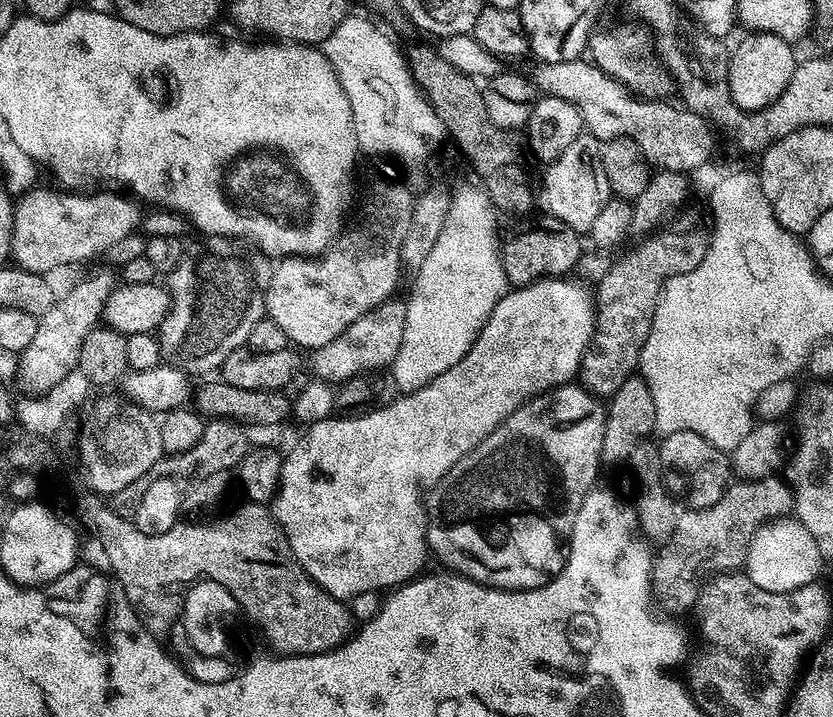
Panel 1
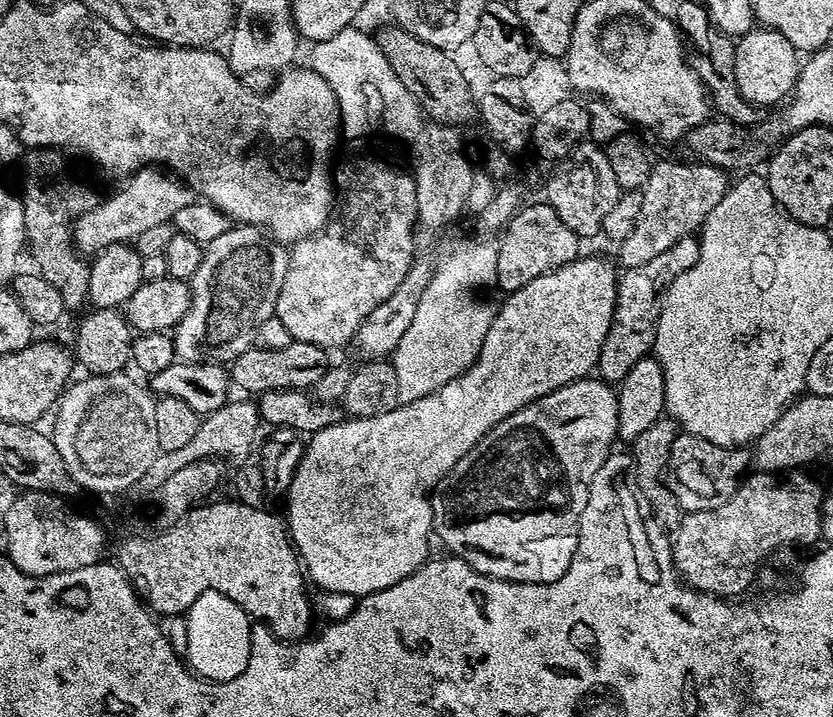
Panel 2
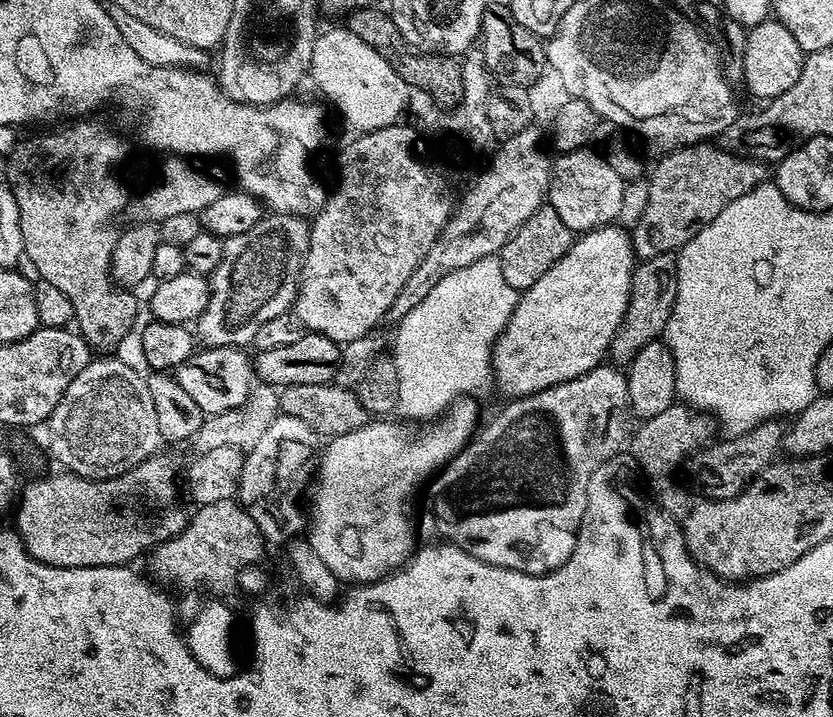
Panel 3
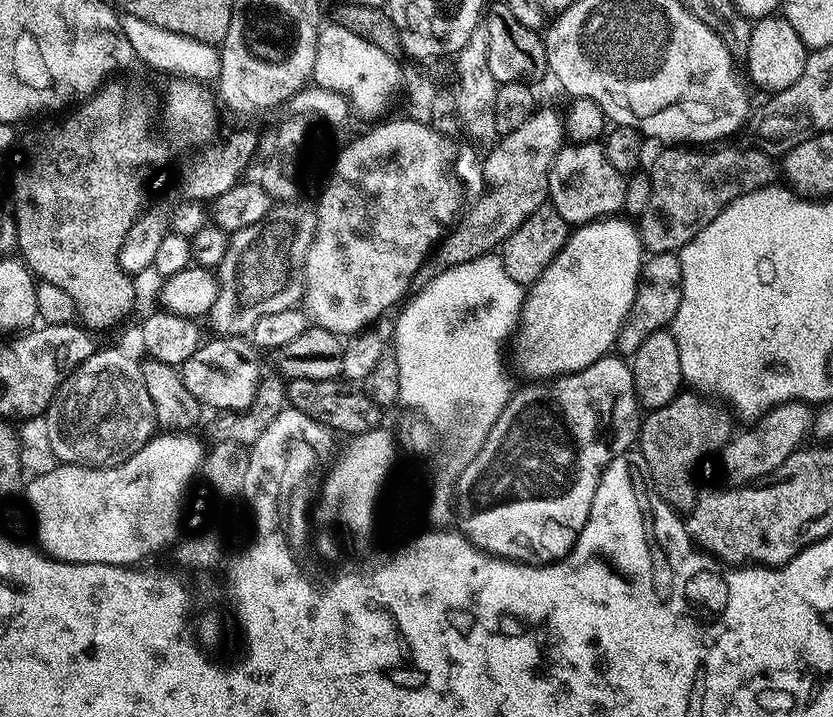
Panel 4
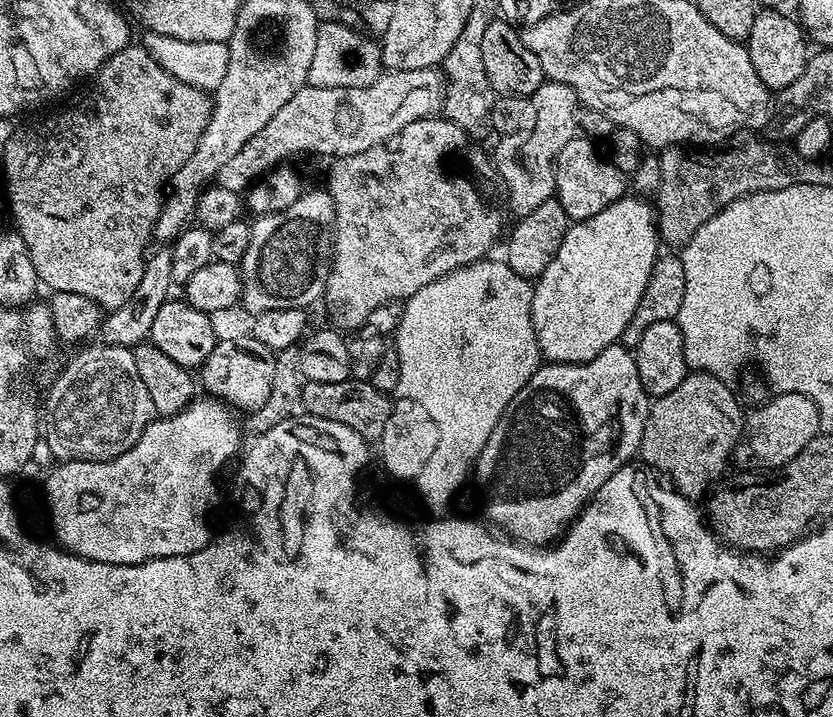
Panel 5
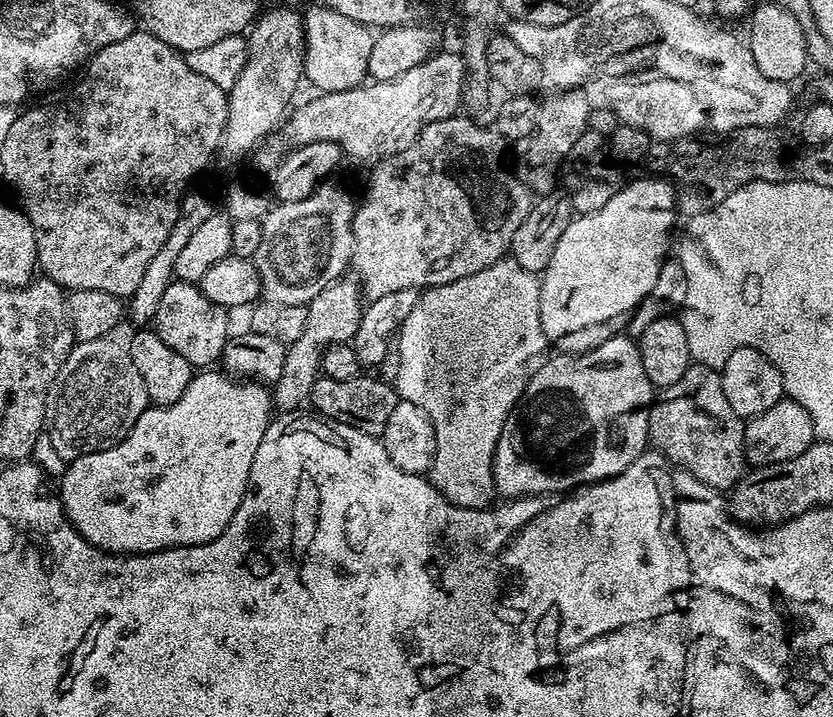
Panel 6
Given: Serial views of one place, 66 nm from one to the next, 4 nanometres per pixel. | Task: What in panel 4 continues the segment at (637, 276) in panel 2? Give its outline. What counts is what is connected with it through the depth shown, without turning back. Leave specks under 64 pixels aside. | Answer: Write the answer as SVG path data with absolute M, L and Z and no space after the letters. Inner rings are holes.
M649 255L640 270L640 281L636 287L636 297L628 311L628 317L620 327L616 339L615 351L621 357L631 358L650 338L650 334L665 331L678 314L678 306L682 302L682 266L679 255Z

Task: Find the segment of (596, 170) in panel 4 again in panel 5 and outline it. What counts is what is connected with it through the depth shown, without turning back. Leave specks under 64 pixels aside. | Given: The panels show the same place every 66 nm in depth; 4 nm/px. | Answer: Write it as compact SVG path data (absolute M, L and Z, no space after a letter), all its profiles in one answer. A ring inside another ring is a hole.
M578 134L562 150L556 159L556 194L554 199L566 210L569 221L579 222L602 214L606 206L624 199L626 195L626 173L618 170L607 155L596 148L589 137Z

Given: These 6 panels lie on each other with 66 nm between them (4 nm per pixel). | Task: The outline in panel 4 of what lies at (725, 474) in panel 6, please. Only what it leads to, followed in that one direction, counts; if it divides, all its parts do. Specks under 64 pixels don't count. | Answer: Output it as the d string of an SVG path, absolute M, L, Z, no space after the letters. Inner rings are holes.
M681 390L675 398L666 402L666 406L651 409L641 419L638 429L638 449L640 448L645 462L648 463L647 471L649 473L652 471L654 475L660 476L662 487L669 488L672 492L678 491L683 486L684 480L691 478L692 467L698 467L699 460L703 456L714 455L715 457L727 446L728 441L734 435L732 420L734 421L733 413L719 399L699 390Z

